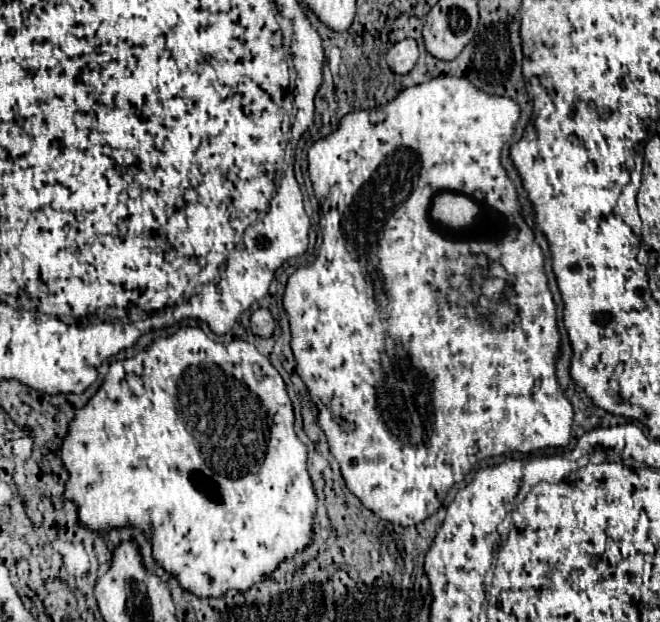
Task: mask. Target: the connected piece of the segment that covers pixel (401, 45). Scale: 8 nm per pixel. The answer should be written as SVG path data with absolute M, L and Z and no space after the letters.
M408 37L408 39L402 39L402 41L394 43L388 49L386 61L388 61L388 67L394 73L398 73L398 75L408 73L418 61L418 45L416 45L416 41Z

